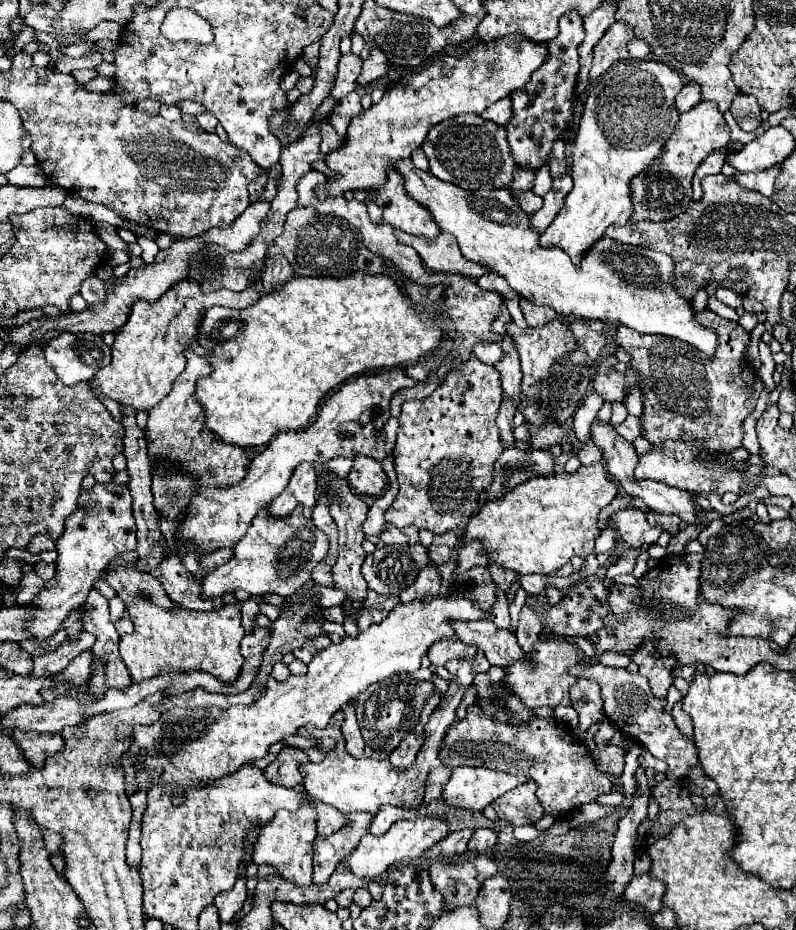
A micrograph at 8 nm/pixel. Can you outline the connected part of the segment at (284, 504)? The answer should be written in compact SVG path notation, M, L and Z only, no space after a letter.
M311 463L297 465L287 489L277 499L273 499L273 503L267 507L269 515L289 517L297 505L303 505L305 515L311 517L311 511L315 507L315 487L317 485L315 485L313 465Z

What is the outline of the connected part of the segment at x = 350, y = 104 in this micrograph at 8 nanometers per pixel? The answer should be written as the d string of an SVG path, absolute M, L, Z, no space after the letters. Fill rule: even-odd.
M351 91L349 95L341 97L337 101L337 105L333 107L331 115L329 115L329 123L333 125L333 129L345 137L345 131L349 127L349 121L353 119L353 115L359 115L363 111L361 103L359 103L359 93L357 91Z

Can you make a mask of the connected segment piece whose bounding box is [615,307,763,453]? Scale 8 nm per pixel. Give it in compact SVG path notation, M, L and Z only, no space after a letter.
M709 307L695 316L698 323L717 333L719 345L711 357L705 357L695 347L689 347L689 343L681 343L679 339L641 335L625 325L619 325L617 329L615 341L629 353L629 365L641 377L641 435L653 445L661 445L667 439L701 439L705 451L733 451L741 447L743 419L755 409L763 391L763 381L759 381L751 371L745 355L751 335L741 329L737 321L723 319Z

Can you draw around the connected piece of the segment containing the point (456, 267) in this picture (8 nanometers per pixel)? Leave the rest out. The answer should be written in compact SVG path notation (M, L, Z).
M395 229L395 237L403 245L411 245L425 267L431 271L441 271L441 273L459 273L471 279L479 279L481 275L489 271L481 271L475 263L465 263L465 257L459 251L457 241L449 233L441 233L437 239L421 239L413 235L405 235L403 231Z

